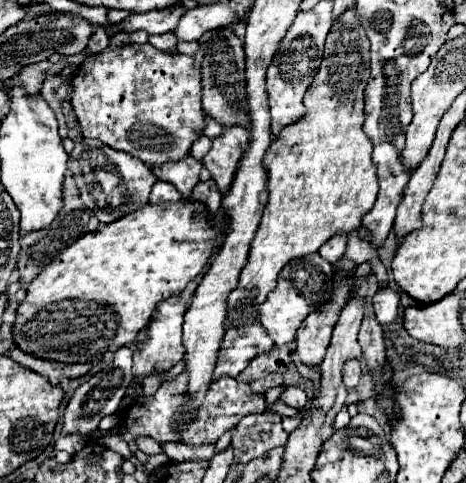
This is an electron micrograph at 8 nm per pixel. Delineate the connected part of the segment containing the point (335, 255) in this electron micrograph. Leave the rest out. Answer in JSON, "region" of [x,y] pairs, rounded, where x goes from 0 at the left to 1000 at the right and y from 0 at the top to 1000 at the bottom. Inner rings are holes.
{"region":[[[725,478],[725,482],[717,482],[717,487],[687,511],[682,524],[687,524],[700,540],[721,545],[721,540],[738,528],[738,520],[742,520],[742,482]]]}

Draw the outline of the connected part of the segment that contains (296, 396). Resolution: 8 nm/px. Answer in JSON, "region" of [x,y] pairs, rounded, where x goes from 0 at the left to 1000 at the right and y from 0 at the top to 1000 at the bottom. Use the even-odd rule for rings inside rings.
{"region":[[[614,801],[601,814],[601,834],[618,839],[618,843],[631,843],[631,847],[652,847],[657,834],[661,834],[661,818],[644,801]]]}

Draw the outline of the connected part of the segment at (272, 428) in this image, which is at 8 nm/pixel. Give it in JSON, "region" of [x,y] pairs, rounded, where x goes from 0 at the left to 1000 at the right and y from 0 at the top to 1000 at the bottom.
{"region":[[[558,855],[558,859],[528,859],[511,888],[498,892],[494,921],[511,934],[506,950],[515,959],[536,959],[579,934],[588,925],[605,925],[618,909],[618,896],[605,888],[605,867],[597,859]]]}

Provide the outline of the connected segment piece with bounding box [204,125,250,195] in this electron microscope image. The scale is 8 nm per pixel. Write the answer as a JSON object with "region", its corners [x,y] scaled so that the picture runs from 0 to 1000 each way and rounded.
{"region":[[[481,263],[476,284],[455,292],[451,317],[438,325],[438,346],[455,358],[455,371],[481,404],[502,375],[519,313],[528,313],[528,296],[536,296],[528,280],[532,271],[519,263]]]}

